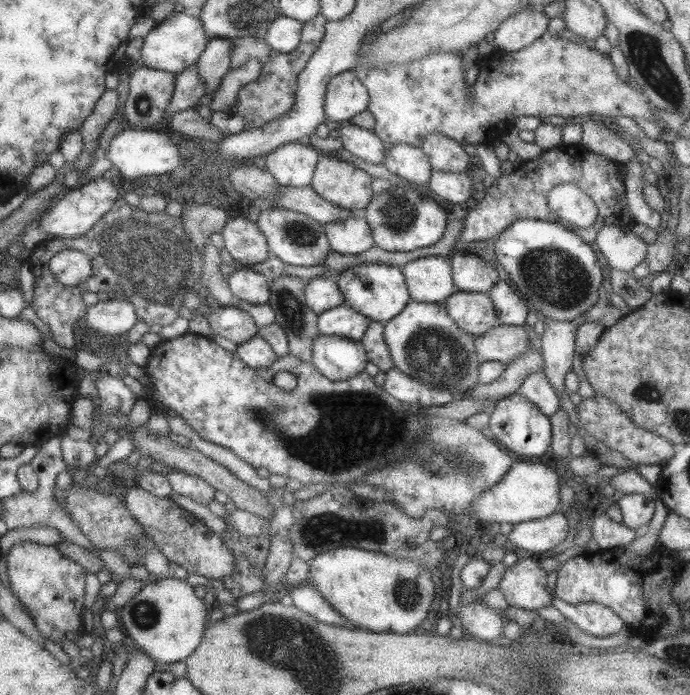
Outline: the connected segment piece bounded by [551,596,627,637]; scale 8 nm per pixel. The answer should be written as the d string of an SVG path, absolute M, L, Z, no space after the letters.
M553 596L551 606L557 609L566 620L591 636L609 636L619 632L623 626L627 626L613 610L595 602L571 605Z

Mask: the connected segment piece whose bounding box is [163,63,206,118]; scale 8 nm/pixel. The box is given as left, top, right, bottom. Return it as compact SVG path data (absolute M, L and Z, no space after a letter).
M195 63L181 73L175 74L175 88L167 109L163 111L163 117L171 118L178 111L193 109L197 102L203 100L205 94L205 85L197 75L197 63Z

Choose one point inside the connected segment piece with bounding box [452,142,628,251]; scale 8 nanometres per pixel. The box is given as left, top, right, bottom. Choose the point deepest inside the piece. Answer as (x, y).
(522, 193)

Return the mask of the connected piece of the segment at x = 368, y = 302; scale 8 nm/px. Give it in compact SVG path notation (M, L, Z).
M361 262L345 268L335 277L335 282L344 296L343 304L349 305L371 321L386 323L397 316L410 299L403 273L396 265Z

